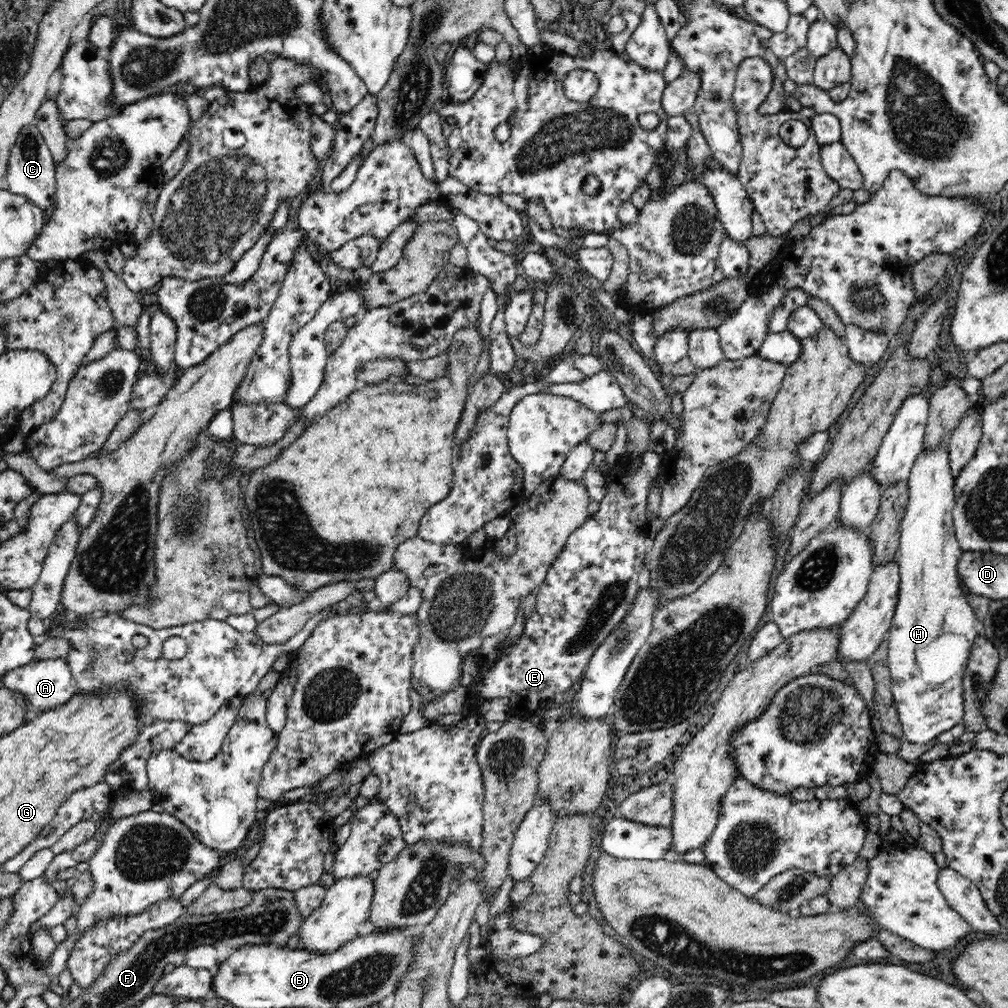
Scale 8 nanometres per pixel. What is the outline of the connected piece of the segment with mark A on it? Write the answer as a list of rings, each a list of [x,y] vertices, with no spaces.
[[[65,658],[42,660],[42,662],[33,661],[30,665],[26,664],[26,666],[16,668],[14,672],[10,672],[2,680],[4,688],[9,690],[13,696],[22,697],[27,714],[32,715],[31,719],[60,708],[77,694],[75,688],[71,686],[73,678]]]

